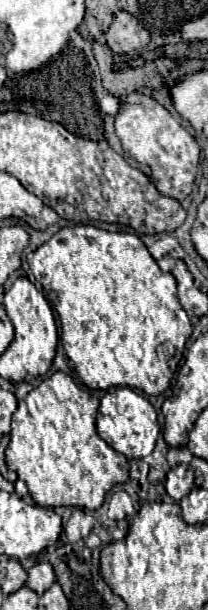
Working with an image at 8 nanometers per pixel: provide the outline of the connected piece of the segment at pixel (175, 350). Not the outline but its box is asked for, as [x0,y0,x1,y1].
[27,226,191,394]

